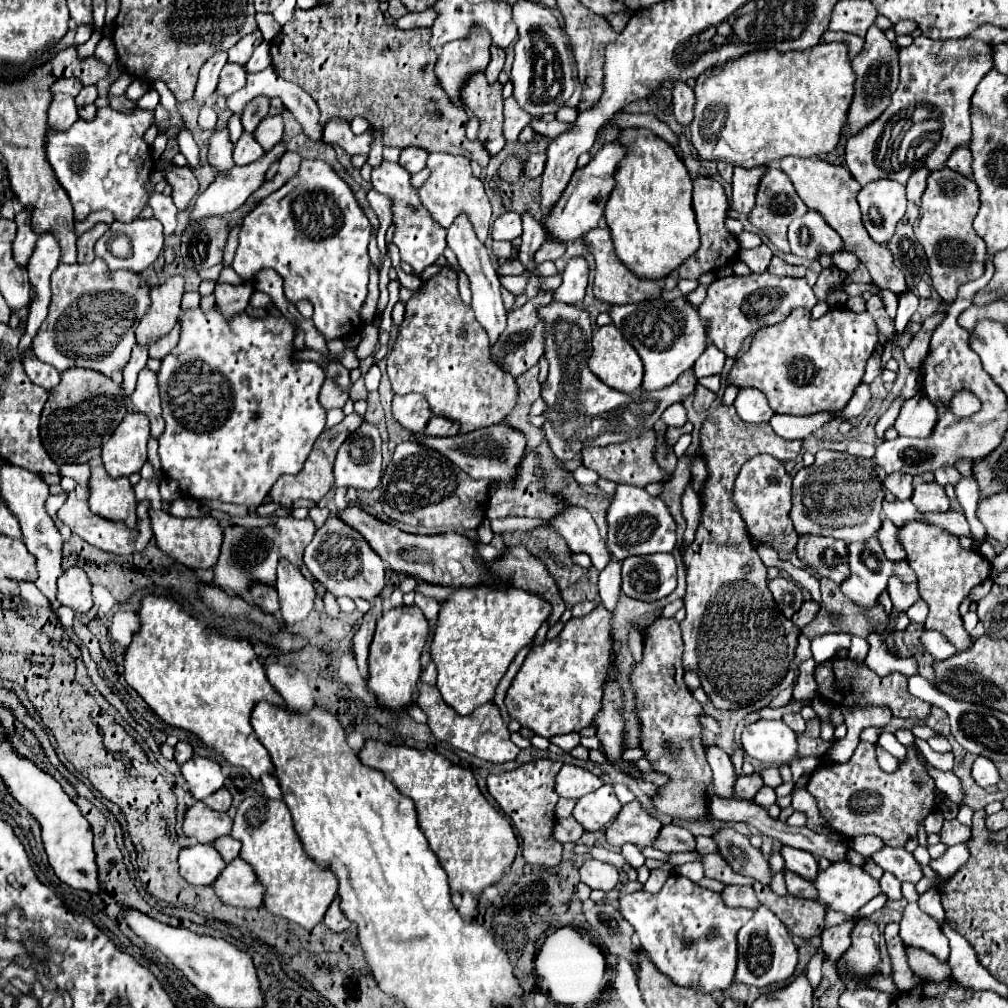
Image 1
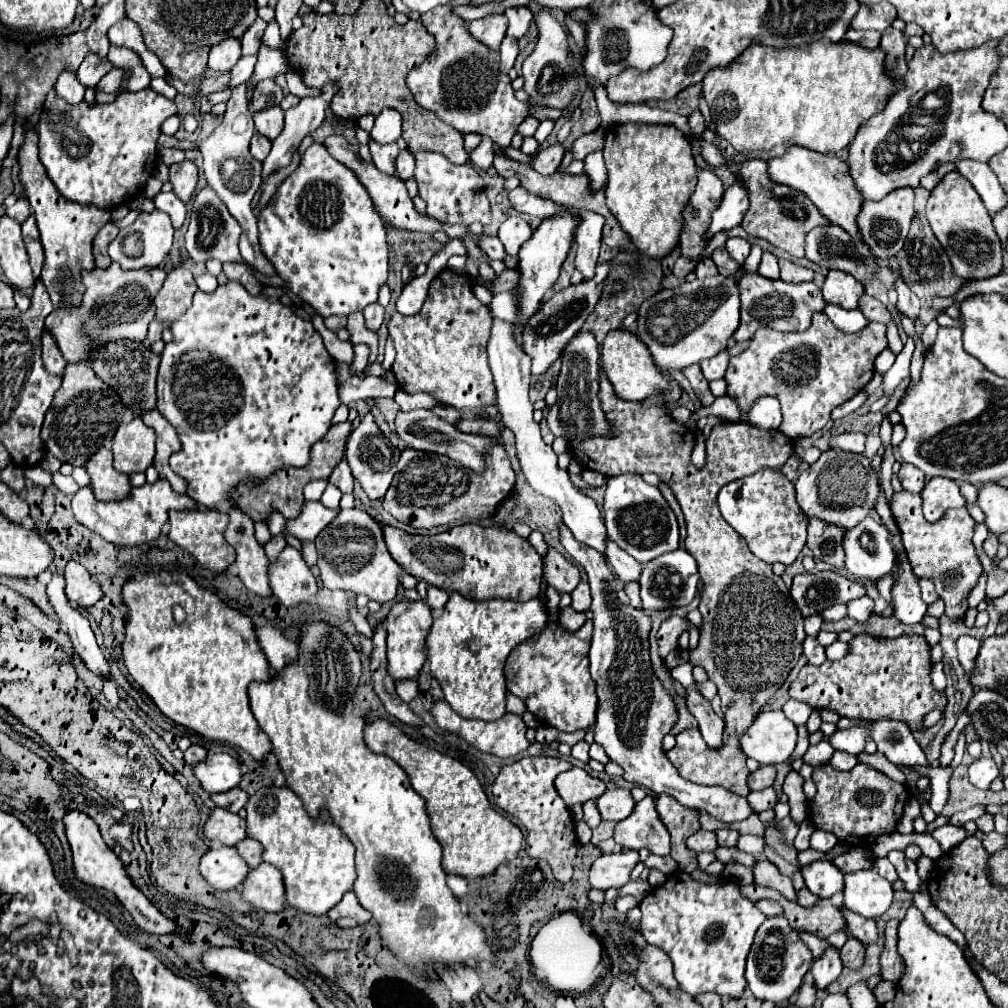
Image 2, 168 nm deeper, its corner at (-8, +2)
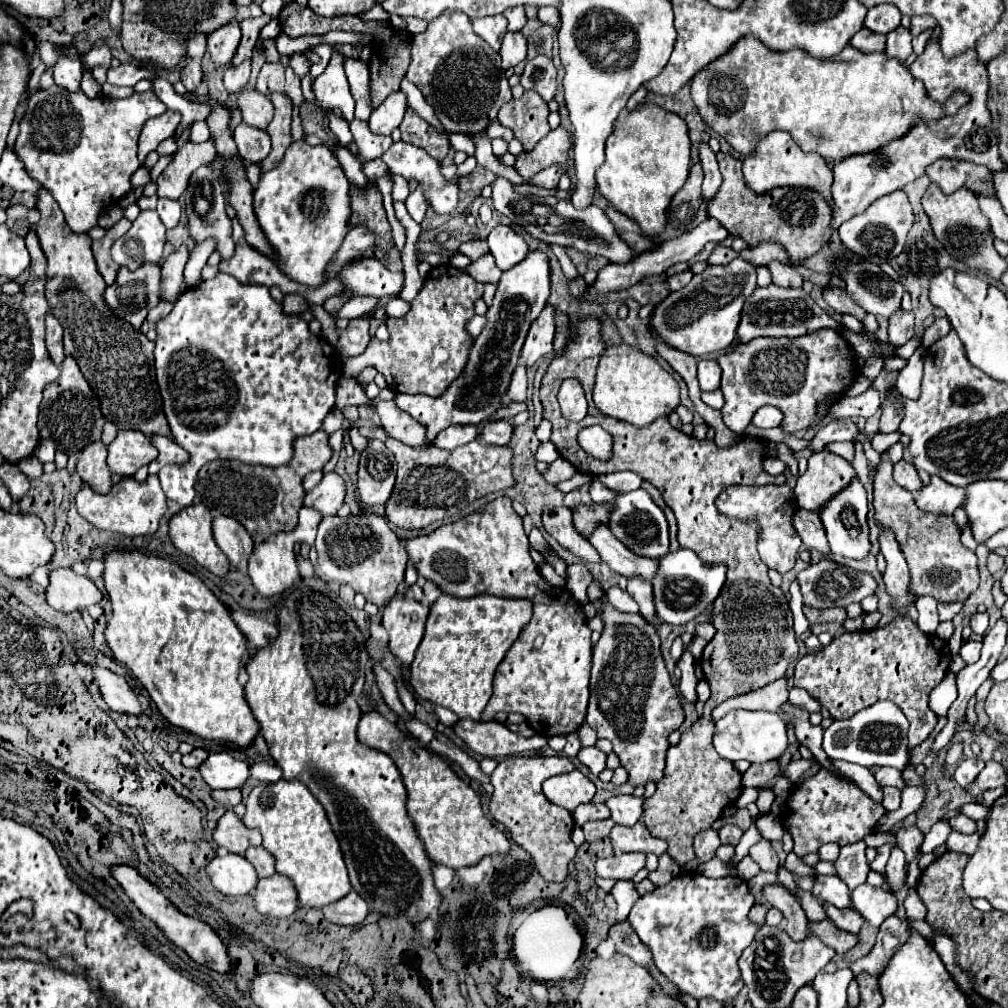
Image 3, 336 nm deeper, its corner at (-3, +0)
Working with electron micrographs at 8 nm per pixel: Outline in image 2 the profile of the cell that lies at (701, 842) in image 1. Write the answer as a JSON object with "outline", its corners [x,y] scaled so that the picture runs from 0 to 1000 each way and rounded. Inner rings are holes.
{"outline":[[[723,822],[711,824],[711,836],[713,836],[713,840],[729,840],[731,832],[733,832],[731,824],[723,824]]]}

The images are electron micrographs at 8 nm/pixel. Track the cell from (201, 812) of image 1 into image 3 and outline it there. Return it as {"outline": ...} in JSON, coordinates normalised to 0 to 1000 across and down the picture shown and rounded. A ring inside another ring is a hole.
{"outline":[[[224,805],[212,824],[212,836],[216,840],[224,840],[228,846],[240,848],[246,840],[260,838],[260,830],[258,830],[256,822],[246,822],[232,809],[232,805]]]}

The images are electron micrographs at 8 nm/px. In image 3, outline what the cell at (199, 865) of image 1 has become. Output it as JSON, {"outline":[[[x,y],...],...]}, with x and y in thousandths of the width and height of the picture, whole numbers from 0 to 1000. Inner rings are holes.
{"outline":[[[214,848],[204,864],[220,888],[246,888],[256,876],[250,856],[240,848]]]}

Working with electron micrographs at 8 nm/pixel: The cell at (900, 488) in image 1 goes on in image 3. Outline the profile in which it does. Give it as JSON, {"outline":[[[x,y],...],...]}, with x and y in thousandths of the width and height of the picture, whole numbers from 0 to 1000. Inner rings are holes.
{"outline":[[[897,455],[887,461],[887,477],[889,477],[891,481],[895,481],[897,485],[901,485],[903,489],[909,489],[909,487],[915,483],[915,477],[913,477],[913,473],[911,473],[909,463],[907,463],[905,459],[897,457]]]}

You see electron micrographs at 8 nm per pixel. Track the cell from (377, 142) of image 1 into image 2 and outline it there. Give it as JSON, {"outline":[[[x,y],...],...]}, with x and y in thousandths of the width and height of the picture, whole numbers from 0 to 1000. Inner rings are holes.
{"outline":[[[380,108],[368,128],[368,138],[376,144],[392,142],[398,136],[398,112],[392,108]]]}

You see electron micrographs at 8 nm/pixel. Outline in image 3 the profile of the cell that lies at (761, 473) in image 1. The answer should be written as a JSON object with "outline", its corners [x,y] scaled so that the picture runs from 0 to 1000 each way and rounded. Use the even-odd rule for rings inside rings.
{"outline":[[[728,481],[728,483],[722,483],[718,489],[714,489],[714,493],[710,495],[710,501],[712,501],[714,509],[718,509],[722,513],[732,513],[732,515],[750,513],[754,517],[756,529],[752,535],[752,549],[754,549],[754,555],[764,564],[770,564],[774,570],[778,570],[788,563],[796,537],[786,523],[786,509],[790,507],[790,503],[788,503],[790,497],[788,497],[788,489],[782,481],[756,481],[756,483]]]}

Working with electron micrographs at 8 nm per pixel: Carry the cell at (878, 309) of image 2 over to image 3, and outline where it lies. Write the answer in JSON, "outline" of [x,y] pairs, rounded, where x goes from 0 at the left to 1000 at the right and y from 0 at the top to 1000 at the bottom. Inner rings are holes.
{"outline":[[[815,285],[815,295],[817,299],[823,303],[823,307],[831,309],[831,311],[841,311],[841,313],[847,313],[851,314],[853,318],[859,314],[859,309],[855,305],[851,305],[837,287],[833,285]]]}

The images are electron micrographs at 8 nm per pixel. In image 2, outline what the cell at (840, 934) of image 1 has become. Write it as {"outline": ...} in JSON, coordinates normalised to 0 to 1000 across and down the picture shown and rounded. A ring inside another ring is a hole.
{"outline":[[[820,938],[818,945],[813,951],[809,951],[809,955],[805,959],[809,979],[813,983],[816,983],[822,975],[826,975],[834,967],[834,961],[836,961],[836,953],[832,951],[832,941]]]}

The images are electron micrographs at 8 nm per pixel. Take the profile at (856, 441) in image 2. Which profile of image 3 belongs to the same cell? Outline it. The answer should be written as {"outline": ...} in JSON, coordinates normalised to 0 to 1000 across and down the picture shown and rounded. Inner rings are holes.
{"outline":[[[845,438],[823,439],[819,445],[825,447],[825,449],[829,449],[829,451],[833,451],[833,453],[837,453],[839,457],[845,457],[845,455],[847,455],[847,439],[845,439]]]}

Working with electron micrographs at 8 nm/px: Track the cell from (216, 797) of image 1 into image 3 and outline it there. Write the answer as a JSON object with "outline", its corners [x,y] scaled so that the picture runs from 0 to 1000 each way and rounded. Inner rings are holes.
{"outline":[[[228,783],[228,785],[210,785],[210,791],[220,797],[222,801],[230,803],[232,799],[236,799],[240,795],[240,789],[238,789],[238,783]]]}

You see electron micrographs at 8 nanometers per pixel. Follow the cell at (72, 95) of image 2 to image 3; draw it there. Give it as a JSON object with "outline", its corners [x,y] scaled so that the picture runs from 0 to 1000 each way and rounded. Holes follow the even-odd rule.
{"outline":[[[60,53],[56,64],[54,64],[54,82],[75,90],[79,88],[79,78],[81,78],[81,63],[79,59],[71,59],[65,53]]]}

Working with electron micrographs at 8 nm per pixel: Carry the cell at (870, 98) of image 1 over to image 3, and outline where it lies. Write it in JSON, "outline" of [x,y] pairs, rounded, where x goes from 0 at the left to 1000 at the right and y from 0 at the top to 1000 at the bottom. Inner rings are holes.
{"outline":[[[889,27],[887,31],[881,33],[879,41],[879,55],[889,57],[891,61],[899,61],[899,57],[905,53],[905,35],[897,27]]]}

